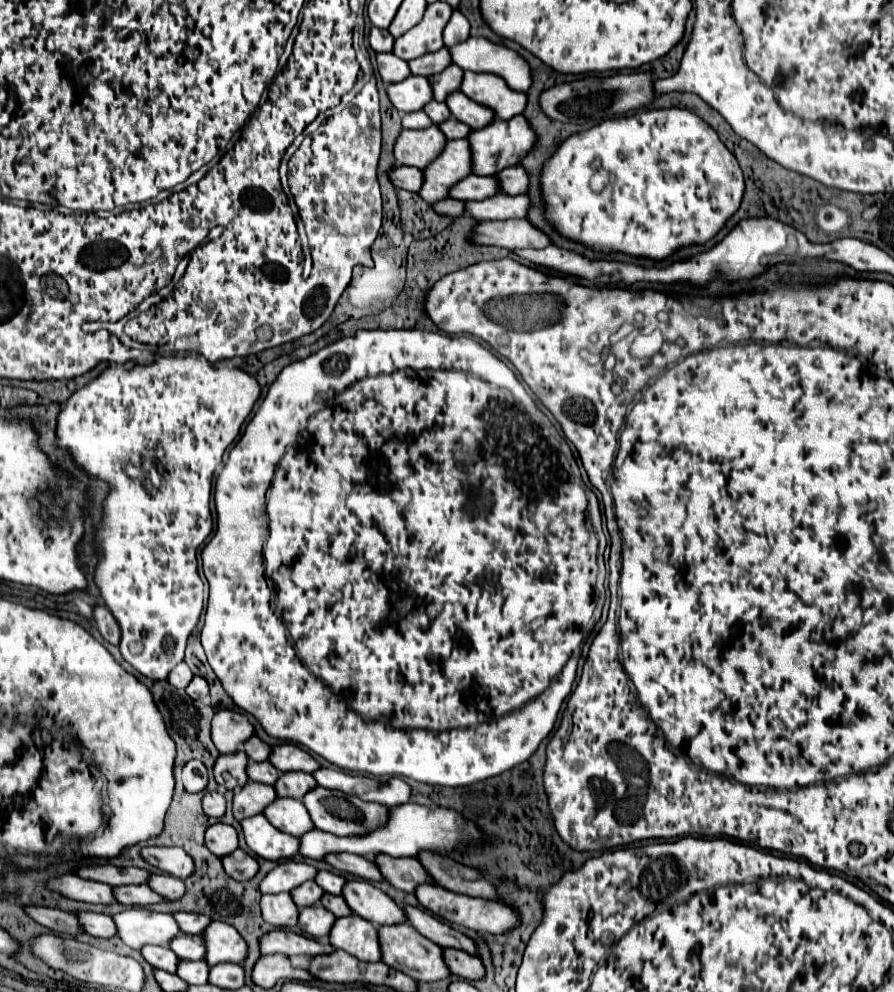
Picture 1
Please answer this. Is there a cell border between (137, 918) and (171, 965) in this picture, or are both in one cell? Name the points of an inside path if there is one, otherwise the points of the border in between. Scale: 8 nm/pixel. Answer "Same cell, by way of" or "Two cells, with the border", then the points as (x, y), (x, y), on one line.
Two cells, with the border (141, 950), (142, 947), (145, 947), (146, 945), (169, 947)

